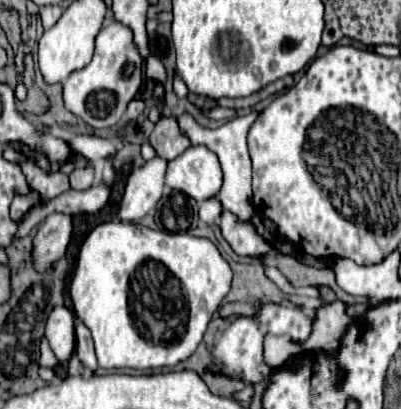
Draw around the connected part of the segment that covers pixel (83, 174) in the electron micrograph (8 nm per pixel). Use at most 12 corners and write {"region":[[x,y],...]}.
{"region":[[76,167],[70,173],[72,189],[90,189],[94,167]]}

